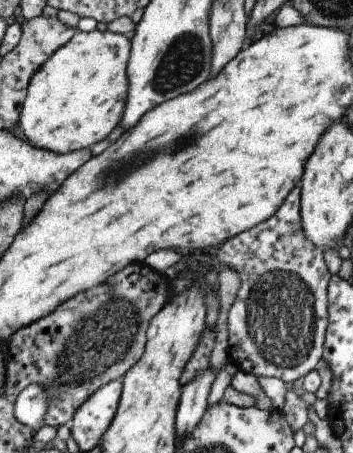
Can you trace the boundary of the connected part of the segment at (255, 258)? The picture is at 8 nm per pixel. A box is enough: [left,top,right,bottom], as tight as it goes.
[217,185,331,383]

